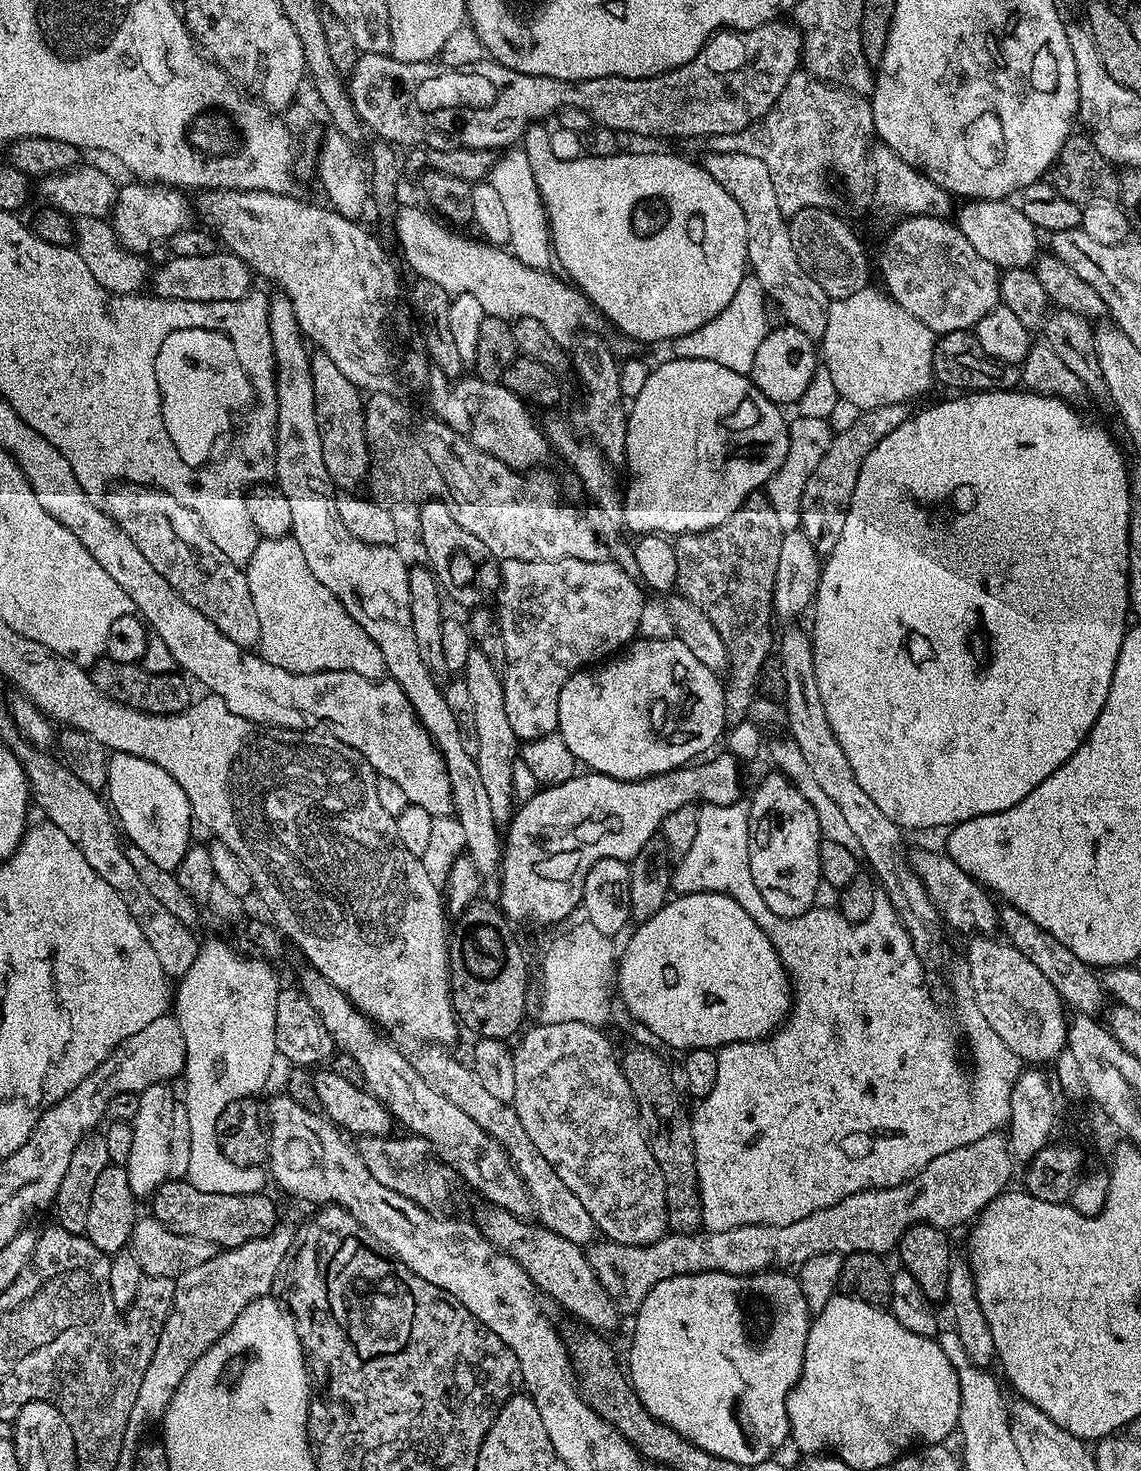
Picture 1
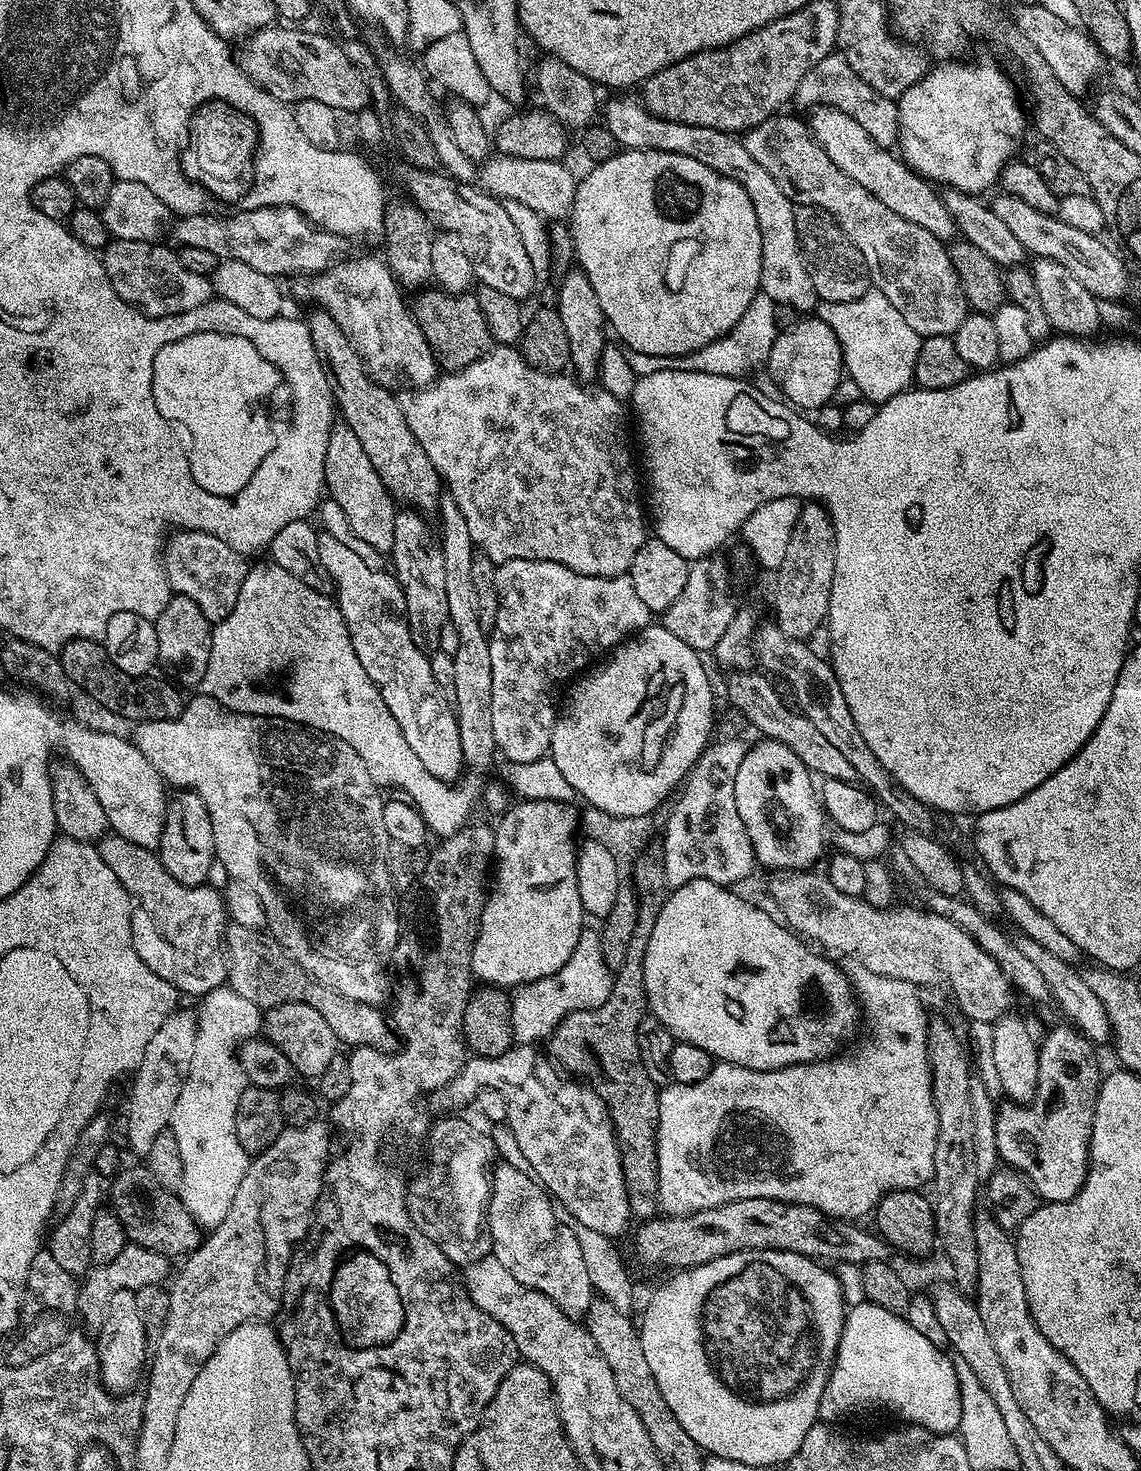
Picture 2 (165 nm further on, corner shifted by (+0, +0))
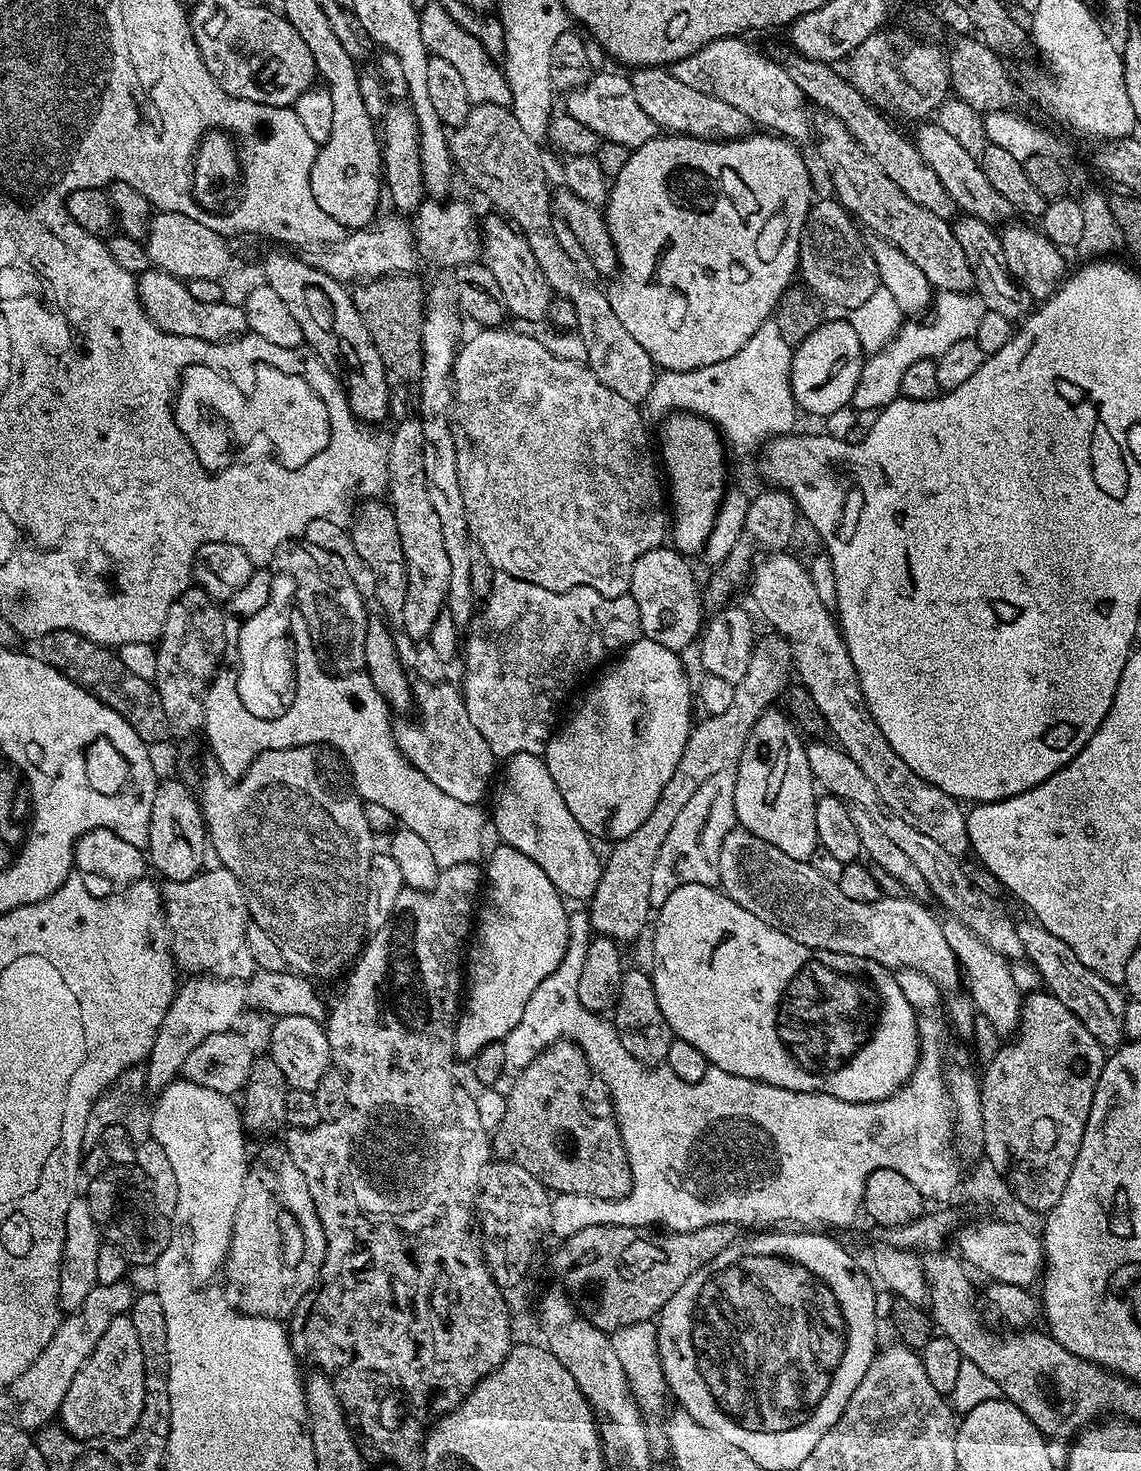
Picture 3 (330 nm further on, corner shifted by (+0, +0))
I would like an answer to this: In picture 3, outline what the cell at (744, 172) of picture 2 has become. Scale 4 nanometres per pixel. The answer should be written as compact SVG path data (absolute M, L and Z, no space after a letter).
M598 71L581 85L567 93L567 115L578 118L582 126L590 126L594 134L598 134L603 140L621 143L622 146L633 149L641 148L646 142L655 140L658 135L658 126L646 110L638 104L638 98L634 96L632 81L627 75L619 76L616 72Z

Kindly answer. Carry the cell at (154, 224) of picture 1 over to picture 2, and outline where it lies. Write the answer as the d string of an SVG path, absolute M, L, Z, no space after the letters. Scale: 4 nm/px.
M259 208L253 212L236 210L233 216L184 214L172 228L177 245L208 250L218 260L246 262L262 274L273 278L288 276L291 272L315 274L323 272L333 263L337 237L316 227L296 208Z

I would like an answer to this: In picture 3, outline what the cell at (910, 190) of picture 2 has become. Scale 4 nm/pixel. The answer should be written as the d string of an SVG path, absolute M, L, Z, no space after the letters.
M727 36L721 40L710 42L694 54L671 65L672 76L678 78L678 82L683 82L686 86L694 86L694 90L702 90L714 98L720 98L722 102L728 102L735 109L742 110L742 114L746 114L755 125L760 127L761 124L764 127L761 129L767 130L769 133L785 137L793 142L801 142L800 140L806 139L807 136L809 139L810 116L808 120L808 112L804 109L806 99L803 91L798 88L797 83L793 83L793 79L786 74L786 70L783 69L780 62L763 56L754 45L747 44L746 41L747 39L739 36Z

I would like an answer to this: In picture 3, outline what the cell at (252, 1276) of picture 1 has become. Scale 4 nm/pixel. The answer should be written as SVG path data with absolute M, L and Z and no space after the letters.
M268 1144L248 1165L248 1173L242 1186L242 1198L238 1198L238 1210L234 1214L232 1237L228 1258L224 1261L222 1276L228 1279L226 1296L231 1307L245 1316L269 1316L280 1320L291 1317L300 1303L316 1287L320 1267L328 1253L328 1238L322 1230L322 1222L316 1213L314 1198L310 1198L310 1186L298 1166L294 1166L291 1151L280 1144Z

